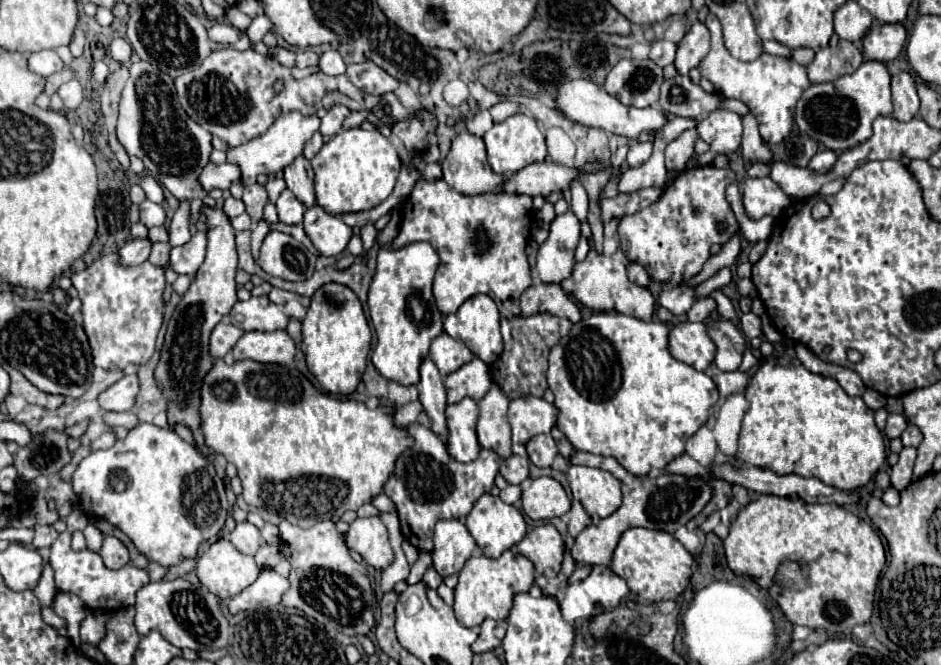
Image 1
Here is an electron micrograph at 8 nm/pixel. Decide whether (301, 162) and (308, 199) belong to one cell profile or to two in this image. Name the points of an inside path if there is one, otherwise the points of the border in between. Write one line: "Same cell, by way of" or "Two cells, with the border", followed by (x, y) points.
Same cell, by way of (302, 180)

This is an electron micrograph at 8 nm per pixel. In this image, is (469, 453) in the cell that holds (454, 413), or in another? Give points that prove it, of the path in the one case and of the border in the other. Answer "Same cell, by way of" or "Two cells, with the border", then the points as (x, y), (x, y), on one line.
Same cell, by way of (463, 433)

